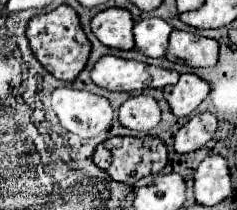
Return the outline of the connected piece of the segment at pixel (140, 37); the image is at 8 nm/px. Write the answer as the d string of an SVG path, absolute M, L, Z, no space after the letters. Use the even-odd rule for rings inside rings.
M145 18L135 24L135 50L151 56L151 58L163 58L169 46L169 34L173 28L161 20L161 18Z

